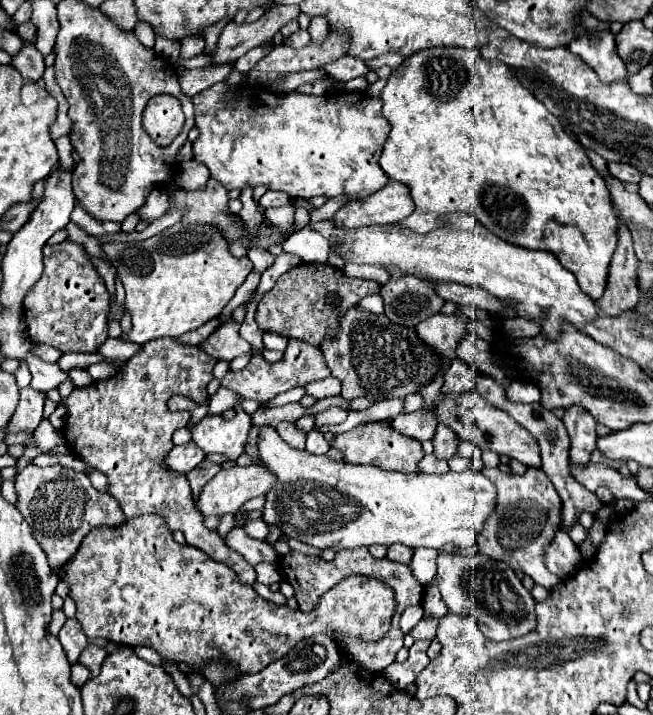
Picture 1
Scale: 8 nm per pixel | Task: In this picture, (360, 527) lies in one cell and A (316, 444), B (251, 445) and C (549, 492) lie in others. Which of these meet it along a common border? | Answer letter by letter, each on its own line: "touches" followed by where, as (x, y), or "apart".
A: touches (314, 454)
B: touches (258, 447)
C: touches (494, 504)

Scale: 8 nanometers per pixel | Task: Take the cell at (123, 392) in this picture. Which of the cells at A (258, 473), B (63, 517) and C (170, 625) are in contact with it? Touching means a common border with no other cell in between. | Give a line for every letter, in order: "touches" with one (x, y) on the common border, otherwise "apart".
A: touches (198, 510)
B: touches (117, 502)
C: touches (219, 562)

